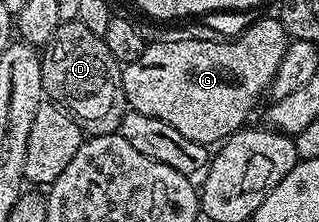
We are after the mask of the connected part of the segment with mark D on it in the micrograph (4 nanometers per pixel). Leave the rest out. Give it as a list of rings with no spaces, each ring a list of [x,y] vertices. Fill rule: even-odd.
[[[61,21],[43,48],[40,68],[45,96],[64,108],[81,132],[89,136],[119,132],[124,112],[129,110],[122,85],[124,72],[101,36],[90,33],[78,21]]]

